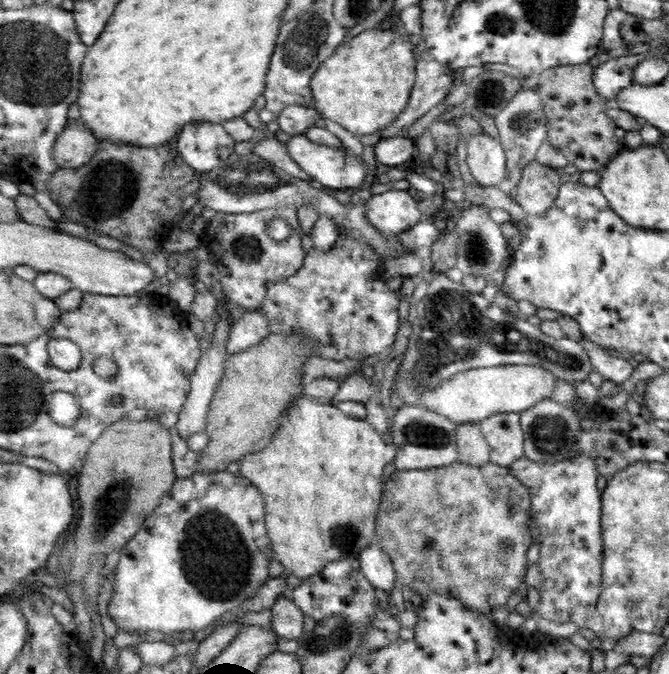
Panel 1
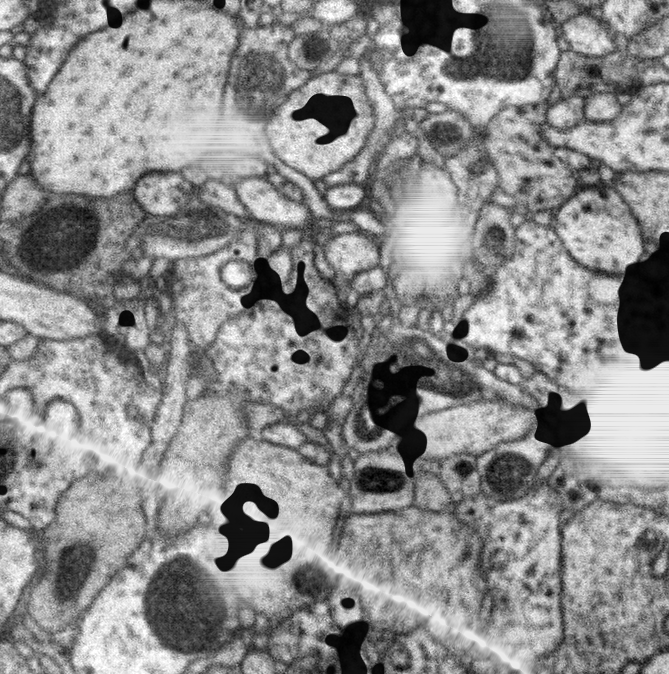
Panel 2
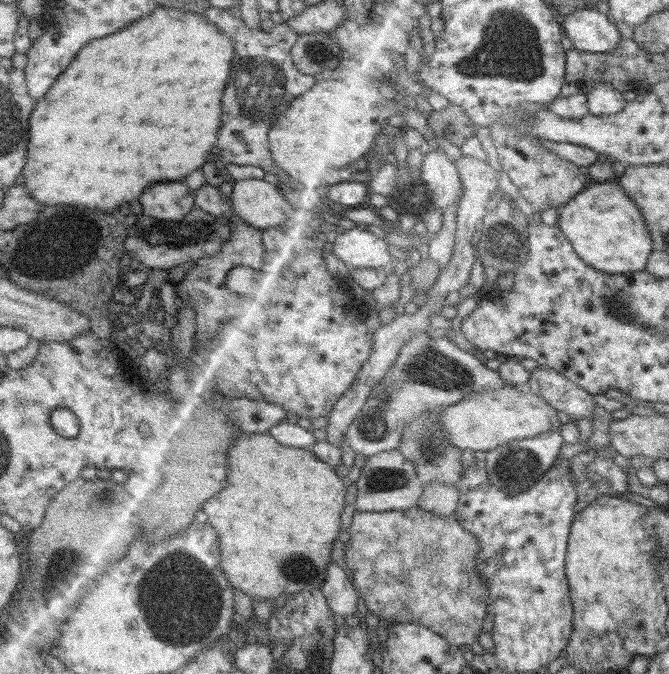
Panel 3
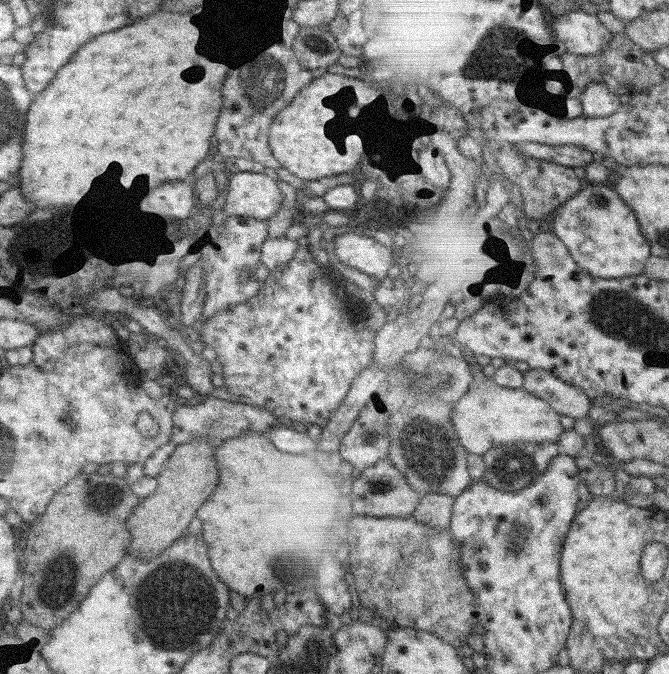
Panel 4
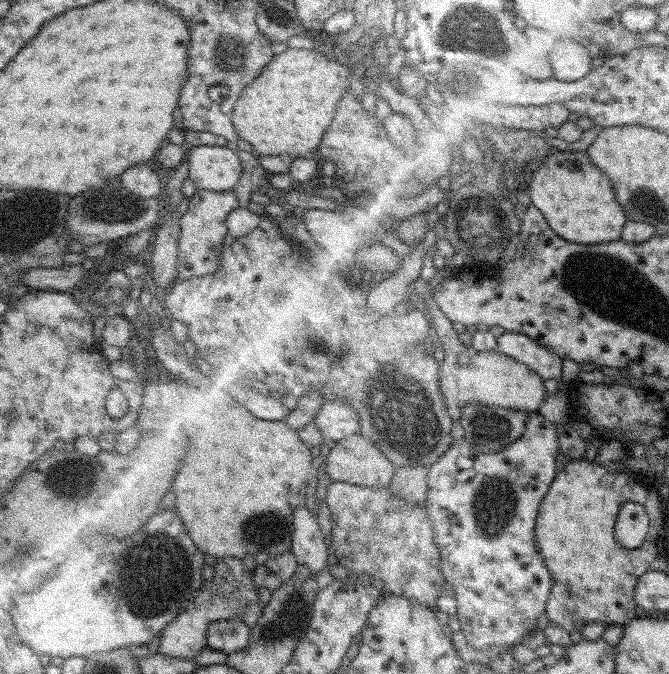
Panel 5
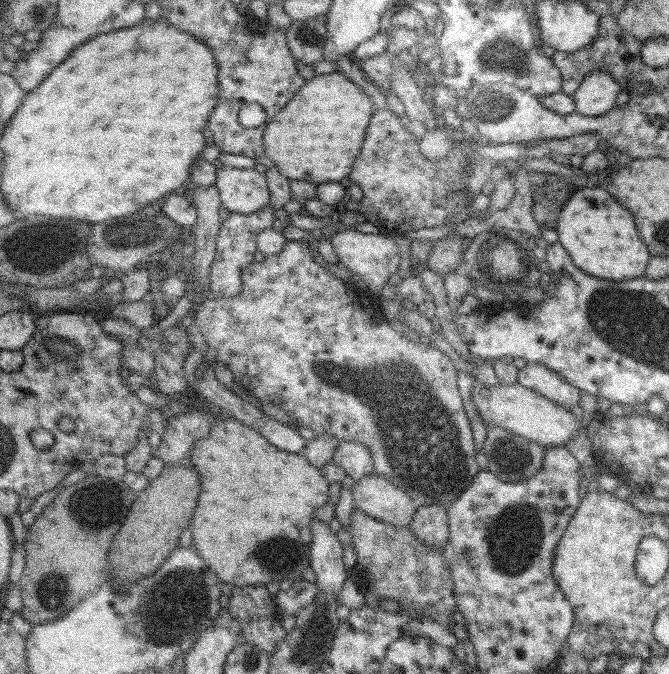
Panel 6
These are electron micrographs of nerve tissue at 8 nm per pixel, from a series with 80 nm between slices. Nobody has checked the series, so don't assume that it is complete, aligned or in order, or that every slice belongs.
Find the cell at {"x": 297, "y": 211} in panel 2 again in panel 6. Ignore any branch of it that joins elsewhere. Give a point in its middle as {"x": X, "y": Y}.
{"x": 243, "y": 190}

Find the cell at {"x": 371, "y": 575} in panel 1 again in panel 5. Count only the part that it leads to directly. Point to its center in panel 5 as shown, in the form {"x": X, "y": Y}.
{"x": 313, "y": 549}

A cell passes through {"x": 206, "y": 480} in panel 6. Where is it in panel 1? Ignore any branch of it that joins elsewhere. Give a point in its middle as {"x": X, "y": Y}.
{"x": 322, "y": 478}

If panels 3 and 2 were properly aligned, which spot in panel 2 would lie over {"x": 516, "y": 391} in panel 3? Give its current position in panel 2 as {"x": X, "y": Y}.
{"x": 507, "y": 393}

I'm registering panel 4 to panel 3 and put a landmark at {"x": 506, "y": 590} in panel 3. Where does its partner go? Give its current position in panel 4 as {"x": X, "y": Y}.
{"x": 503, "y": 595}

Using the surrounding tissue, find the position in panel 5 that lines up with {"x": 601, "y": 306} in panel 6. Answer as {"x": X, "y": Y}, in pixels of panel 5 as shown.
{"x": 577, "y": 271}

